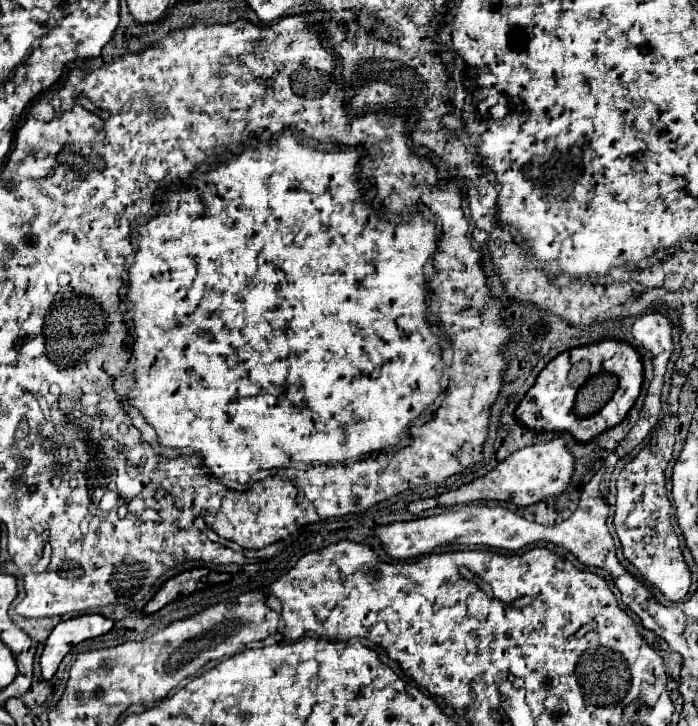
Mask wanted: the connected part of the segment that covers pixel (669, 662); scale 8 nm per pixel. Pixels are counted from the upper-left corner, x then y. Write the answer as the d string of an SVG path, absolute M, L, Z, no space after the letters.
M670 651L670 653L666 653L666 655L664 655L664 663L666 663L666 673L668 673L668 677L674 677L674 679L678 681L678 679L680 679L682 657L680 657L678 653Z

